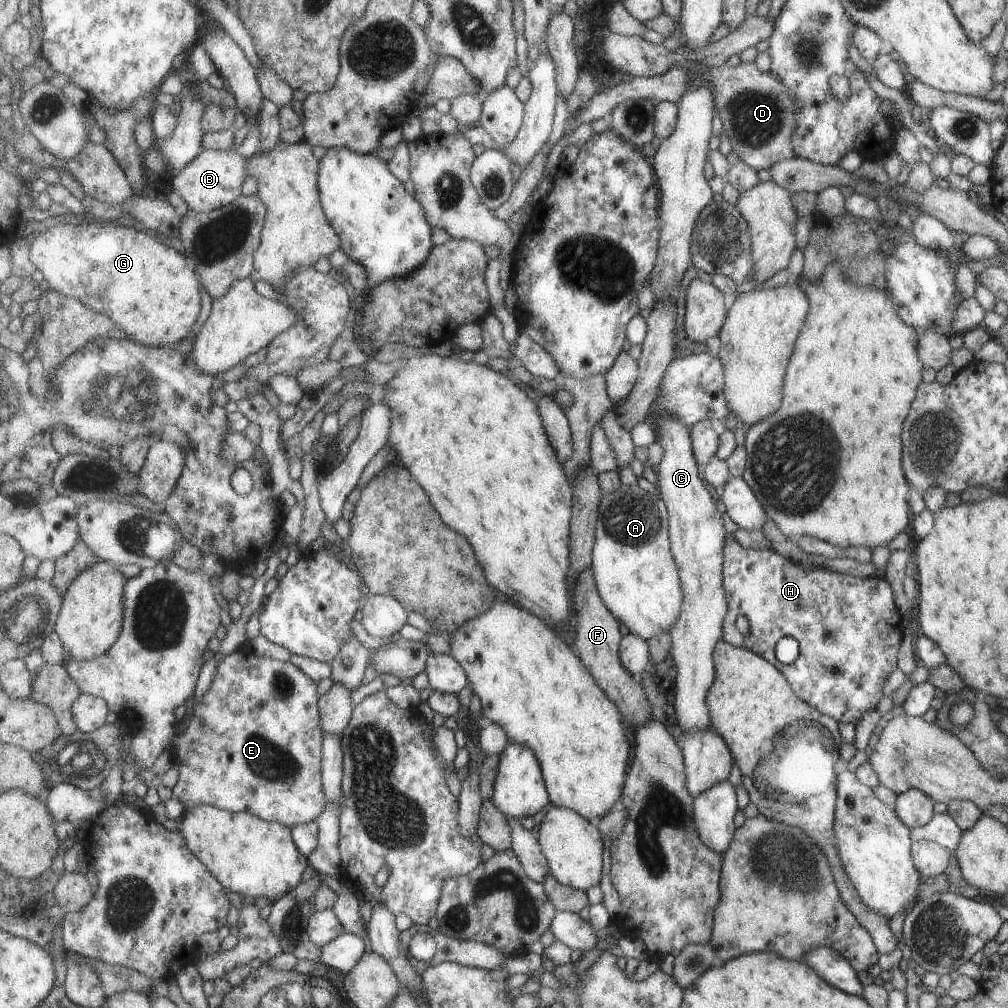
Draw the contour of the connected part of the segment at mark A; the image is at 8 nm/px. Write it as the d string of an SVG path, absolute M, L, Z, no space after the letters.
M621 484L616 493L603 494L603 500L599 504L595 546L591 560L599 594L613 615L630 631L639 634L645 640L659 636L667 630L671 631L681 614L683 590L679 567L672 554L669 522L668 506L657 488L653 492L647 492L638 484L635 486Z

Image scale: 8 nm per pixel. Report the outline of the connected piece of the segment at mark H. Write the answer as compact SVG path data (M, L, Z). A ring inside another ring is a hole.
M727 534L723 578L729 604L723 634L726 642L763 655L788 680L796 698L837 722L855 726L855 722L859 722L865 713L876 708L883 696L882 687L887 674L891 674L897 667L901 642L902 616L899 616L893 604L893 594L885 580L875 575L860 578L826 569L807 570L799 566L799 563L783 558L771 548L743 548L734 534ZM739 616L747 620L747 636L737 630L735 622ZM781 637L791 637L799 645L799 654L791 664L781 664L774 656L777 638Z

